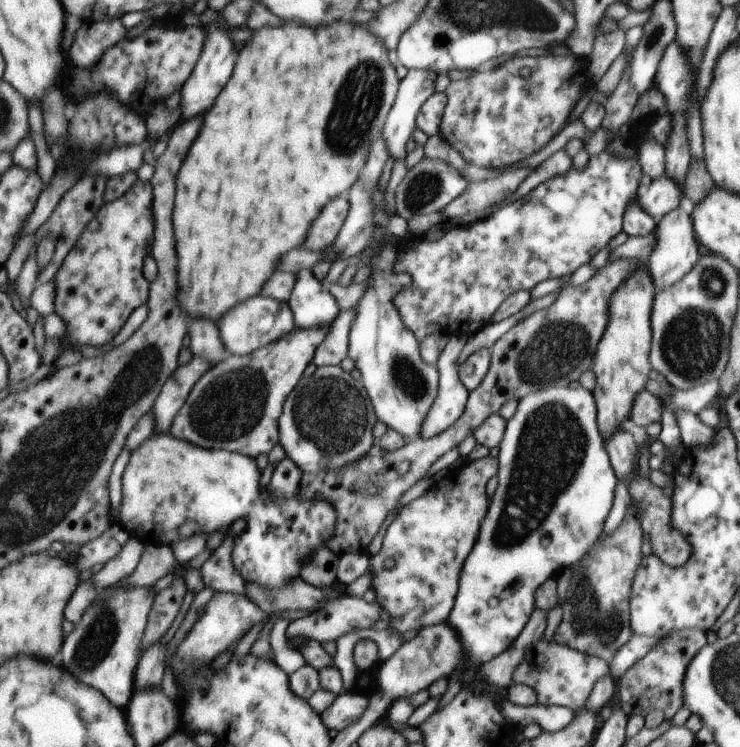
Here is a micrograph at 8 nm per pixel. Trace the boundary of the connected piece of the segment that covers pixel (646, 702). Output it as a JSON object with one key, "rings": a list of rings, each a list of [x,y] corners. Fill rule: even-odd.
{"rings":[[[683,629],[659,635],[657,644],[628,668],[617,682],[619,708],[623,709],[623,714],[629,717],[634,713],[644,718],[649,712],[659,710],[663,713],[662,722],[670,720],[683,704],[681,682],[685,668],[691,662],[691,658],[699,652],[699,648],[705,646],[705,640],[705,632],[699,629]]]}

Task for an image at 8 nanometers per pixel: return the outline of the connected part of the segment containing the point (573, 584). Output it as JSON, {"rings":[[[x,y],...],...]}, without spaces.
{"rings":[[[627,502],[627,510],[619,526],[611,534],[599,536],[587,552],[571,564],[566,588],[567,598],[562,603],[562,616],[553,632],[552,640],[583,654],[609,660],[632,635],[629,617],[629,588],[642,564],[641,539],[643,528],[638,509]]]}

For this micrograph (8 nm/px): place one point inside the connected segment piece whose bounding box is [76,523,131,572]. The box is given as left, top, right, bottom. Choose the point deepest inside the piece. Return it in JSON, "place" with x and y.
{"place":[95,554]}

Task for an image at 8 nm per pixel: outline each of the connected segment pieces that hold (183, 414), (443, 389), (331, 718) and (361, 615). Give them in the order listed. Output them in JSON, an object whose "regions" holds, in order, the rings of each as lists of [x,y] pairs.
{"regions":[[[[320,324],[319,328],[298,329],[291,332],[286,339],[267,347],[259,348],[251,354],[228,354],[223,362],[215,365],[191,391],[191,396],[185,402],[183,410],[175,418],[175,438],[193,442],[206,449],[228,450],[241,453],[251,458],[261,454],[269,454],[277,444],[280,444],[279,418],[289,395],[303,378],[305,368],[313,363],[319,344],[329,332],[330,324]]],[[[449,336],[443,350],[437,357],[435,366],[438,369],[438,390],[433,406],[422,423],[419,438],[425,440],[443,432],[457,420],[465,408],[468,390],[457,378],[457,358],[467,341],[467,336]]],[[[343,692],[335,697],[335,700],[323,710],[322,718],[323,724],[327,728],[342,731],[344,728],[350,726],[355,720],[362,718],[363,711],[366,710],[369,704],[363,696],[354,692]]],[[[337,596],[319,608],[319,612],[293,622],[287,630],[289,640],[295,638],[315,638],[319,642],[336,640],[341,636],[341,628],[351,632],[353,628],[371,628],[375,618],[379,618],[381,606],[373,601],[365,602],[361,596]]]]}

